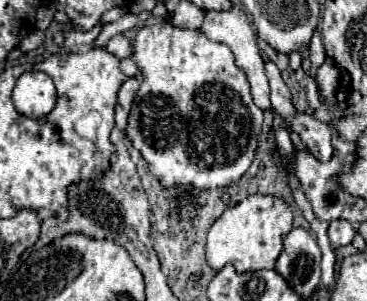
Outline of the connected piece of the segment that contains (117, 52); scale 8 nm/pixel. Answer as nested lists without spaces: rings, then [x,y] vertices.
[[[115,35],[111,37],[111,41],[107,43],[105,47],[109,53],[113,53],[117,59],[125,59],[125,57],[131,57],[131,41],[125,37],[125,35]]]

